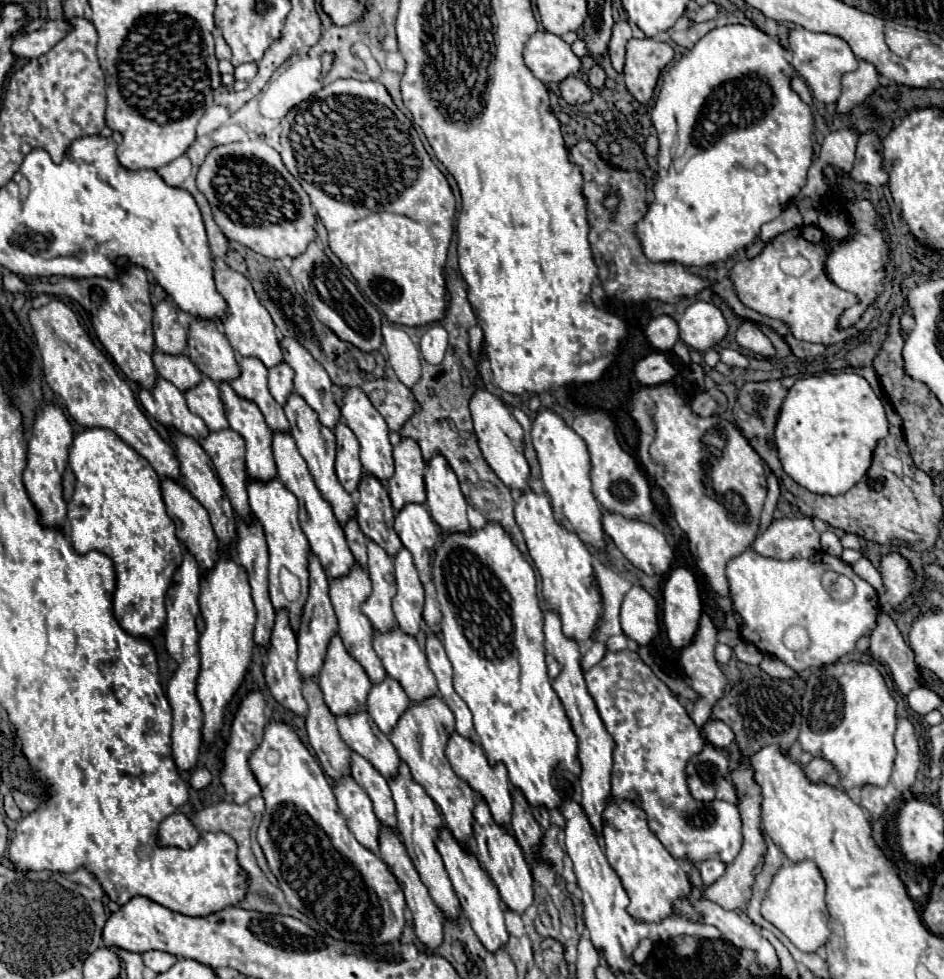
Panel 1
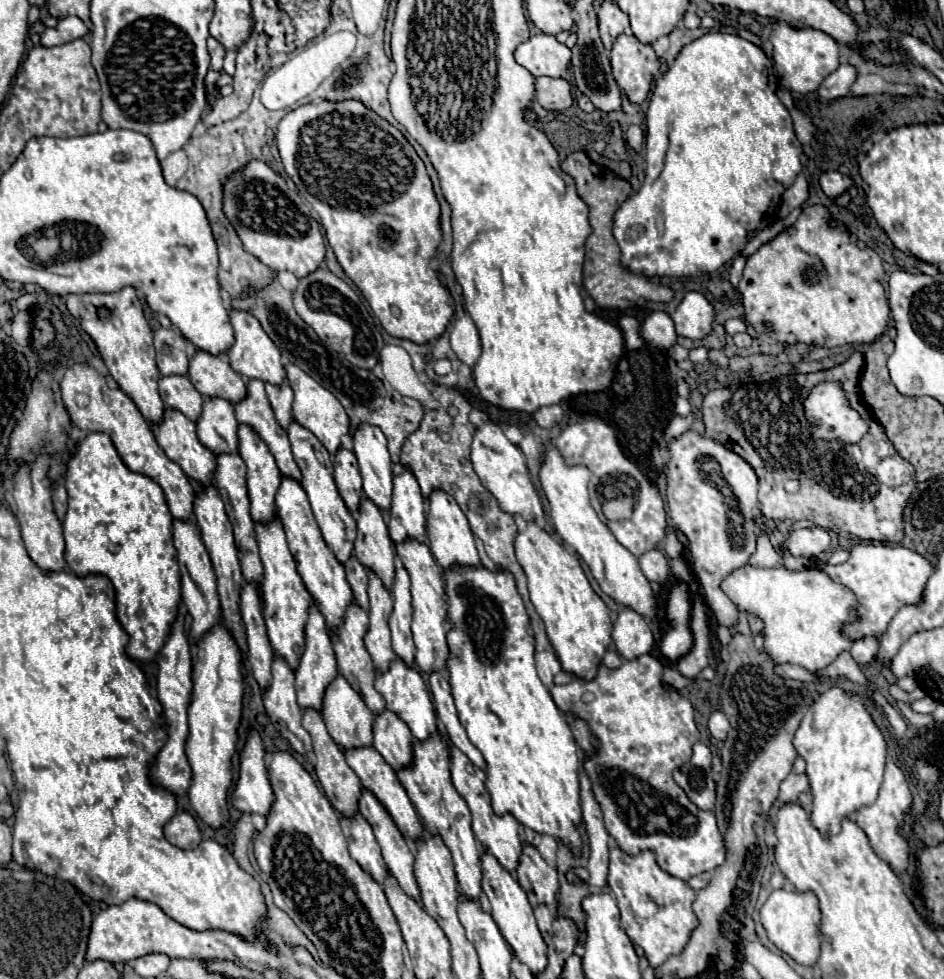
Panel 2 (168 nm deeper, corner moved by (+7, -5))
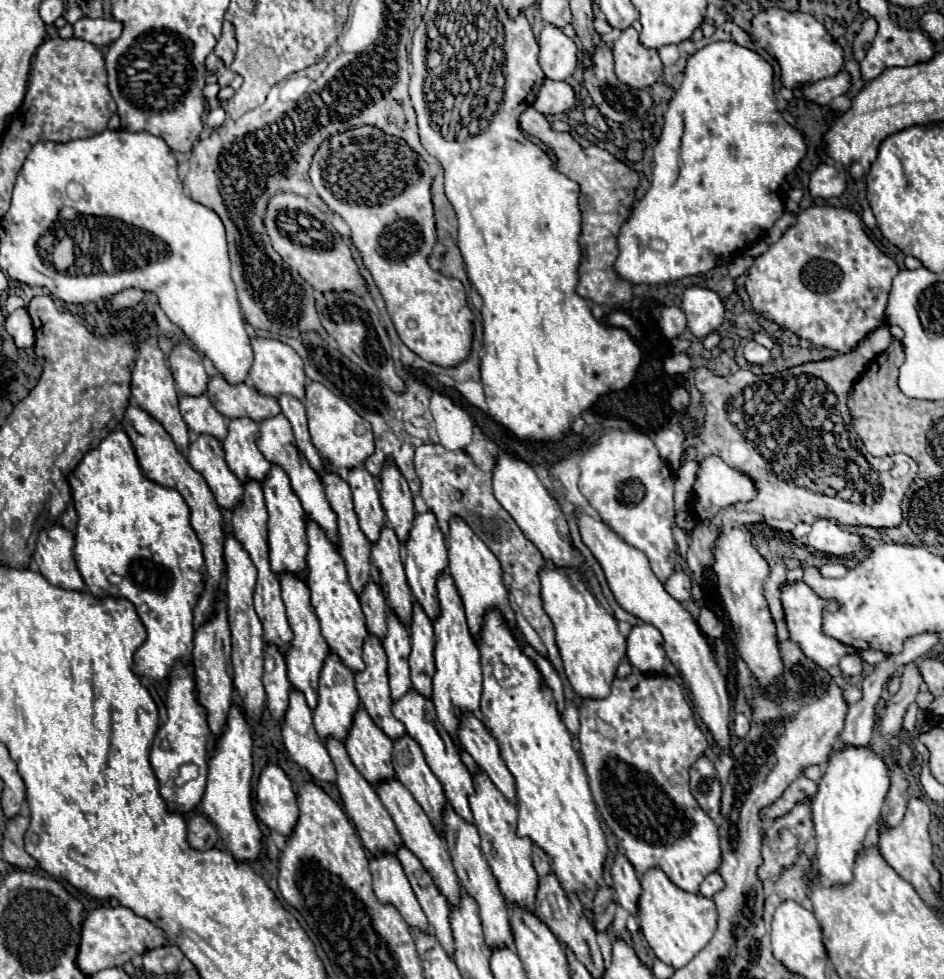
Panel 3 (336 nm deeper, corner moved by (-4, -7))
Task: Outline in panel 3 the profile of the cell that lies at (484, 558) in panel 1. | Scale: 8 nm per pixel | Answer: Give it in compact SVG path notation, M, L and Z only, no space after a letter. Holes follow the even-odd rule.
M491 608L479 632L479 650L481 650L481 668L483 668L483 694L481 694L481 714L483 724L499 744L499 752L509 772L515 778L517 790L517 834L529 836L539 848L543 848L553 860L553 872L557 874L561 886L567 892L583 892L587 888L599 888L603 874L603 862L607 856L605 834L597 820L597 808L591 798L587 784L587 774L579 752L573 748L573 736L567 730L561 712L553 700L553 692L543 682L543 676L537 664L525 656L521 642L517 640L515 630L507 624L503 612Z

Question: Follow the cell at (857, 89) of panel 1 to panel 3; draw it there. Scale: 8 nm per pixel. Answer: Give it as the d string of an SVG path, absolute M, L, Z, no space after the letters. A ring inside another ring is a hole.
M843 70L843 72L839 72L835 78L825 78L825 80L807 84L807 86L803 88L803 94L805 94L809 100L827 106L833 98L837 98L837 96L841 96L841 94L847 94L849 88L851 88L851 74Z

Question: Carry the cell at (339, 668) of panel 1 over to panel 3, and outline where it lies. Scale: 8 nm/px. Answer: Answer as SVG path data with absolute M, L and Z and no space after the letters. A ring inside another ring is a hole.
M363 706L355 712L353 724L343 742L351 762L369 784L395 778L391 766L393 740L371 720L371 716L367 716Z

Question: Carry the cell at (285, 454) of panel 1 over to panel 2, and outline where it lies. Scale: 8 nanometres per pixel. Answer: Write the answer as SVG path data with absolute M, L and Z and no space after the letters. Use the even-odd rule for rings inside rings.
M286 476L282 478L282 484L280 484L278 494L276 494L276 506L278 506L278 518L280 518L284 532L286 532L290 552L292 552L294 562L296 562L296 570L302 578L302 584L310 592L312 600L318 604L318 610L322 612L322 616L326 620L326 628L332 632L338 626L342 626L344 612L352 604L352 590L346 582L344 566L334 558L334 554L326 546L322 532L316 524L316 518L312 514L308 496L296 480L286 478Z

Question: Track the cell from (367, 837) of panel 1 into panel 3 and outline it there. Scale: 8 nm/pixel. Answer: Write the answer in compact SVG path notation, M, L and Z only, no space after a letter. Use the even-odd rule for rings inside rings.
M381 854L369 858L369 870L373 874L373 888L383 904L393 904L399 908L405 922L415 930L427 930L427 918L413 894L413 888L399 864L397 856Z

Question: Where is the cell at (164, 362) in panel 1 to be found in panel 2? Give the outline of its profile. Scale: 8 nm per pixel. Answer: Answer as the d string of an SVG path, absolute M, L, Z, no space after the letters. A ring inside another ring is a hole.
M162 376L158 380L160 396L172 410L180 410L192 422L198 422L202 412L202 396L186 376Z

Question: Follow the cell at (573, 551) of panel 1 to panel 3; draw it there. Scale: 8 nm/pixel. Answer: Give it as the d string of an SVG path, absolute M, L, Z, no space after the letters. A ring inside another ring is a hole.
M545 564L539 570L539 580L543 608L553 620L557 648L573 690L581 698L605 698L611 692L617 666L625 656L625 636L619 632L615 616L605 610L575 568Z

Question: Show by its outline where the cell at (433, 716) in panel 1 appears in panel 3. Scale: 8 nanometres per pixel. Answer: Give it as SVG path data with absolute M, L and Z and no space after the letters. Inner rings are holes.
M445 804L445 810L443 810L443 834L445 834L445 840L447 840L447 848L449 848L455 872L457 872L457 876L461 880L461 886L479 904L479 918L481 918L481 924L483 924L487 946L489 948L493 948L493 946L513 946L513 936L511 936L511 928L509 928L509 914L507 914L505 898L499 892L497 880L495 880L487 860L483 860L479 830L475 828L475 824L469 824L467 820L463 820L451 808L451 804Z

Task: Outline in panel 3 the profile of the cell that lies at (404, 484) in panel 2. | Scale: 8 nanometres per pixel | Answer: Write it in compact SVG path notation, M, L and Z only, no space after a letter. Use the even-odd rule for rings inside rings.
M431 510L415 514L409 538L403 542L403 550L405 550L405 572L407 572L409 586L413 590L413 596L423 606L427 616L431 620L435 620L439 614L435 580L437 580L439 572L443 572L447 568L447 546L445 546L445 536L441 534L437 520L435 520L435 514Z

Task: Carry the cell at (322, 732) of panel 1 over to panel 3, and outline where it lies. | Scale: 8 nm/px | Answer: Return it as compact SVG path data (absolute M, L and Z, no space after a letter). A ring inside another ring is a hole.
M327 736L327 742L325 742L327 750L329 750L329 756L335 764L335 770L337 770L337 788L339 788L339 794L341 794L341 800L343 800L343 806L345 806L345 812L347 816L353 820L357 832L359 832L359 838L363 840L363 846L373 854L373 856L379 856L379 854L385 854L385 852L393 852L397 850L397 846L401 844L401 836L389 816L389 812L385 810L385 806L381 804L377 792L373 790L373 786L359 774L359 770L353 766L353 762L349 760L347 756L347 750L345 750L345 744L341 740L335 740L333 736Z

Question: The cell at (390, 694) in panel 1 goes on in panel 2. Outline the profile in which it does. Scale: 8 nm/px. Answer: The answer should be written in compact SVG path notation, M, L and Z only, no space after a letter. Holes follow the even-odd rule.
M390 710L374 720L374 748L392 766L392 770L402 770L412 766L412 734L408 726Z

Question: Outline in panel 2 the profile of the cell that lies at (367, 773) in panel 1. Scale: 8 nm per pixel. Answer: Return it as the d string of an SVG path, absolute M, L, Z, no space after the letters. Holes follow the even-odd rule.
M362 790L360 814L370 822L374 836L382 848L384 862L386 862L388 870L392 872L392 876L398 880L400 888L410 898L420 902L420 888L418 888L418 882L414 876L414 852L408 846L402 832L392 822L390 814L368 790Z

